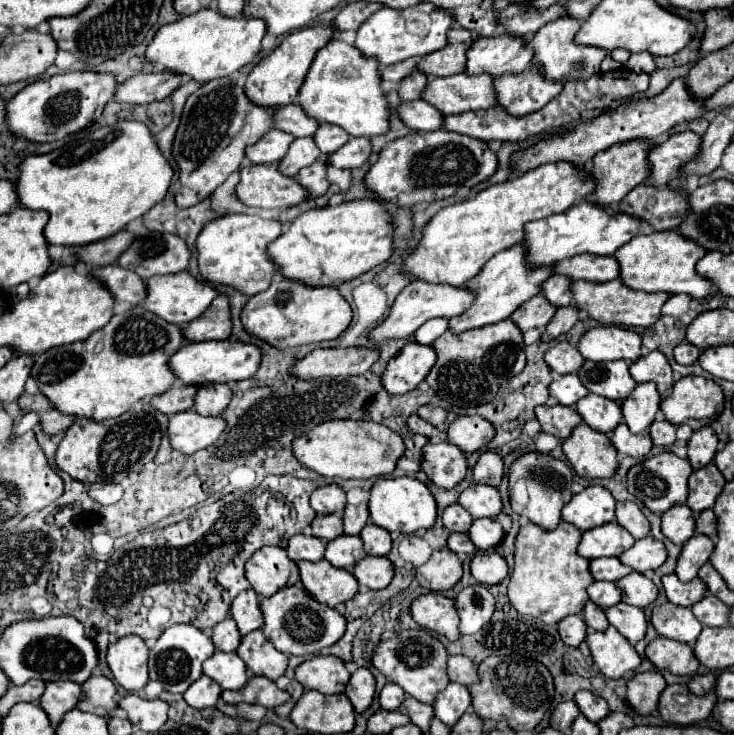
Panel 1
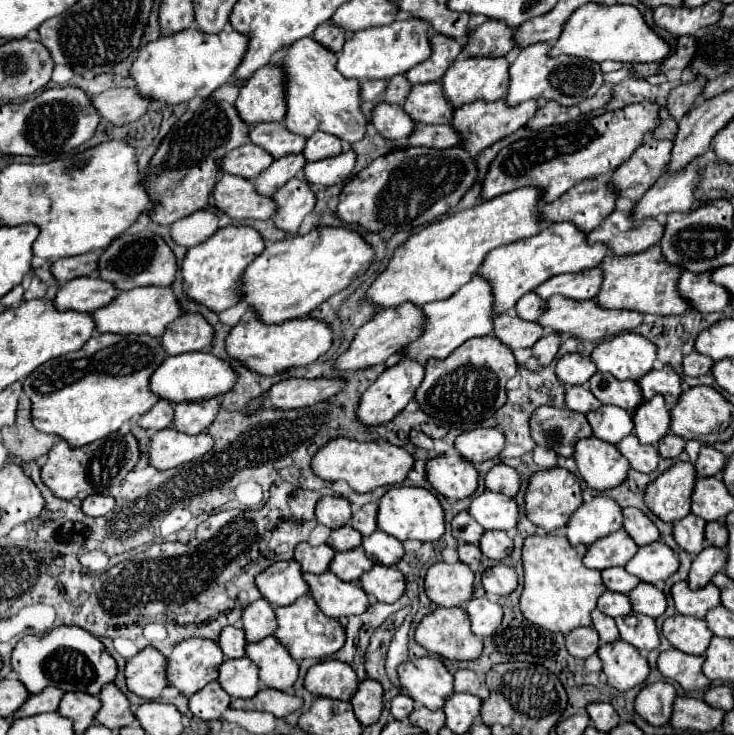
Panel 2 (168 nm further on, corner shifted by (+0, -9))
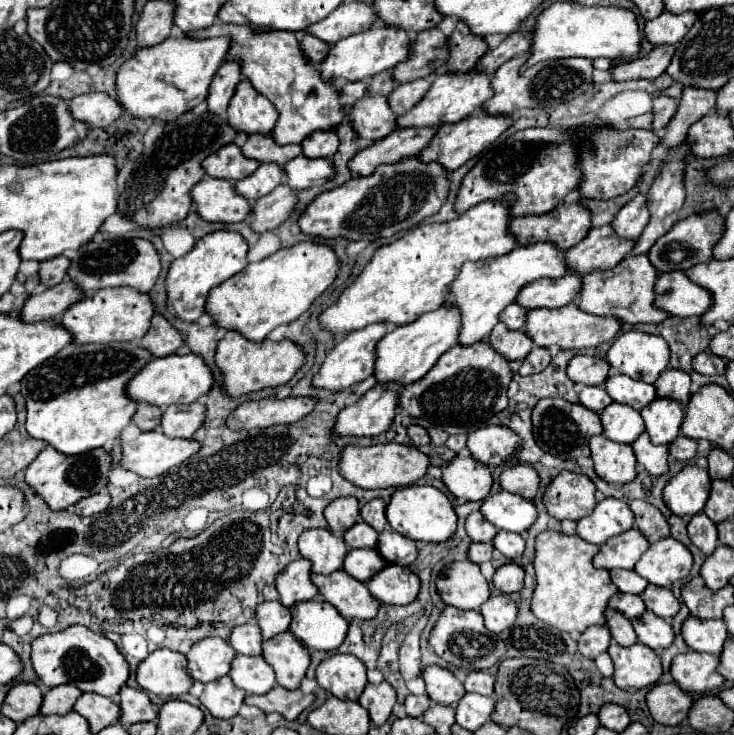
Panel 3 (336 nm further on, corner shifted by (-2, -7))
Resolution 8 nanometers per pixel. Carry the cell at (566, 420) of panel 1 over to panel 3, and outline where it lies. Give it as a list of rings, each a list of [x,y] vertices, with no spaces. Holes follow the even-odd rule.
[[[542,398],[532,410],[534,440],[544,452],[550,452],[562,460],[576,460],[578,456],[588,456],[588,438],[602,434],[602,424],[596,412],[584,408],[582,404],[572,404],[562,398]]]

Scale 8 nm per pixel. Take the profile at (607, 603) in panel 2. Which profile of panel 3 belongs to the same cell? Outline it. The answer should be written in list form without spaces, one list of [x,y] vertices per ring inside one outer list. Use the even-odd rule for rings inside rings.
[[[616,592],[616,594],[610,598],[608,604],[610,604],[612,610],[622,612],[622,614],[624,614],[626,618],[630,618],[630,620],[638,618],[638,616],[646,610],[642,598],[636,596],[636,594],[622,594],[622,592]]]

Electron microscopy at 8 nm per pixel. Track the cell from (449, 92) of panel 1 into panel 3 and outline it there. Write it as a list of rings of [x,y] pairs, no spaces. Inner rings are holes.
[[[414,80],[414,82],[406,82],[406,84],[398,84],[394,88],[394,92],[390,94],[390,108],[402,116],[408,110],[412,110],[428,92],[430,88],[430,80]]]

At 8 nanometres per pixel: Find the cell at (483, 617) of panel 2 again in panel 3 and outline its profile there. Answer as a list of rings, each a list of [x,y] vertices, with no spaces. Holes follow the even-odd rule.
[[[498,594],[498,596],[490,596],[482,606],[480,606],[480,612],[484,616],[484,626],[490,630],[490,632],[502,632],[506,628],[510,628],[516,620],[516,602],[510,600],[508,596],[504,594]]]

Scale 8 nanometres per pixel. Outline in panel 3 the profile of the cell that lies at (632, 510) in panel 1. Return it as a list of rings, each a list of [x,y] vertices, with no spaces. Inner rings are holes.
[[[634,500],[634,502],[630,502],[630,510],[634,512],[636,528],[642,532],[642,536],[646,536],[646,540],[650,540],[650,544],[658,542],[660,538],[670,536],[670,528],[668,528],[666,518],[652,504],[646,504],[642,500]]]

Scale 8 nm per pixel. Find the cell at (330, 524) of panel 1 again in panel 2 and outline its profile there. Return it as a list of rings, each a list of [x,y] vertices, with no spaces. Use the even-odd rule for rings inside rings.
[[[350,524],[334,530],[330,534],[330,538],[326,540],[328,546],[332,546],[336,552],[346,552],[346,550],[354,550],[358,548],[362,542],[362,536],[358,534],[358,530],[352,530]]]

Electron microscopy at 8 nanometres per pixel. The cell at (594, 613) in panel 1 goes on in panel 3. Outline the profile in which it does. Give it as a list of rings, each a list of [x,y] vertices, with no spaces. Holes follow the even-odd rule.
[[[606,610],[606,626],[612,634],[612,638],[622,644],[622,646],[632,646],[636,642],[636,636],[634,636],[634,628],[632,624],[618,612],[618,610]]]

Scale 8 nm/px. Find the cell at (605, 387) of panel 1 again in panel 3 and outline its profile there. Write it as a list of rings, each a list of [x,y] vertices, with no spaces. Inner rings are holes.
[[[608,376],[604,388],[614,402],[628,404],[634,410],[642,410],[656,398],[652,384],[642,384],[640,380],[630,380],[628,376]]]

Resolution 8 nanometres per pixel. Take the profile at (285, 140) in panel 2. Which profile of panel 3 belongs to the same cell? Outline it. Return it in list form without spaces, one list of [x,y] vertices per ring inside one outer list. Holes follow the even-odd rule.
[[[250,134],[246,144],[242,146],[242,152],[244,152],[244,156],[254,158],[258,162],[276,162],[276,164],[284,166],[292,158],[300,156],[302,148],[300,148],[300,144],[278,146],[270,134]]]

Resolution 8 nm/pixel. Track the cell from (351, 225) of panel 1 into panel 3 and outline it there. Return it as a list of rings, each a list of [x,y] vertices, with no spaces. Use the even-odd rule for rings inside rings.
[[[312,240],[282,248],[276,254],[248,264],[240,274],[210,290],[206,312],[226,330],[236,330],[250,340],[264,340],[276,326],[296,320],[338,278],[340,258],[328,244]]]

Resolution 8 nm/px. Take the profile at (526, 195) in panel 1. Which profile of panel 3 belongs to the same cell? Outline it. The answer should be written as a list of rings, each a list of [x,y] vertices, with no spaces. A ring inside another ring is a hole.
[[[512,192],[498,200],[486,200],[456,220],[418,226],[400,240],[378,248],[356,282],[340,294],[336,304],[320,314],[322,328],[340,336],[374,322],[400,326],[416,320],[424,312],[440,308],[448,300],[450,284],[456,280],[464,262],[502,256],[516,246],[516,236],[510,232],[514,202],[516,196]]]

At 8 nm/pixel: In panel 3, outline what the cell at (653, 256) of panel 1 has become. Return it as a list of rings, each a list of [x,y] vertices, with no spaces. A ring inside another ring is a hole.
[[[630,254],[612,270],[594,270],[582,278],[584,286],[580,292],[578,306],[596,316],[616,316],[622,322],[638,324],[638,322],[662,322],[668,318],[668,312],[662,312],[654,306],[654,284],[658,278],[658,270],[650,264],[648,254]]]

